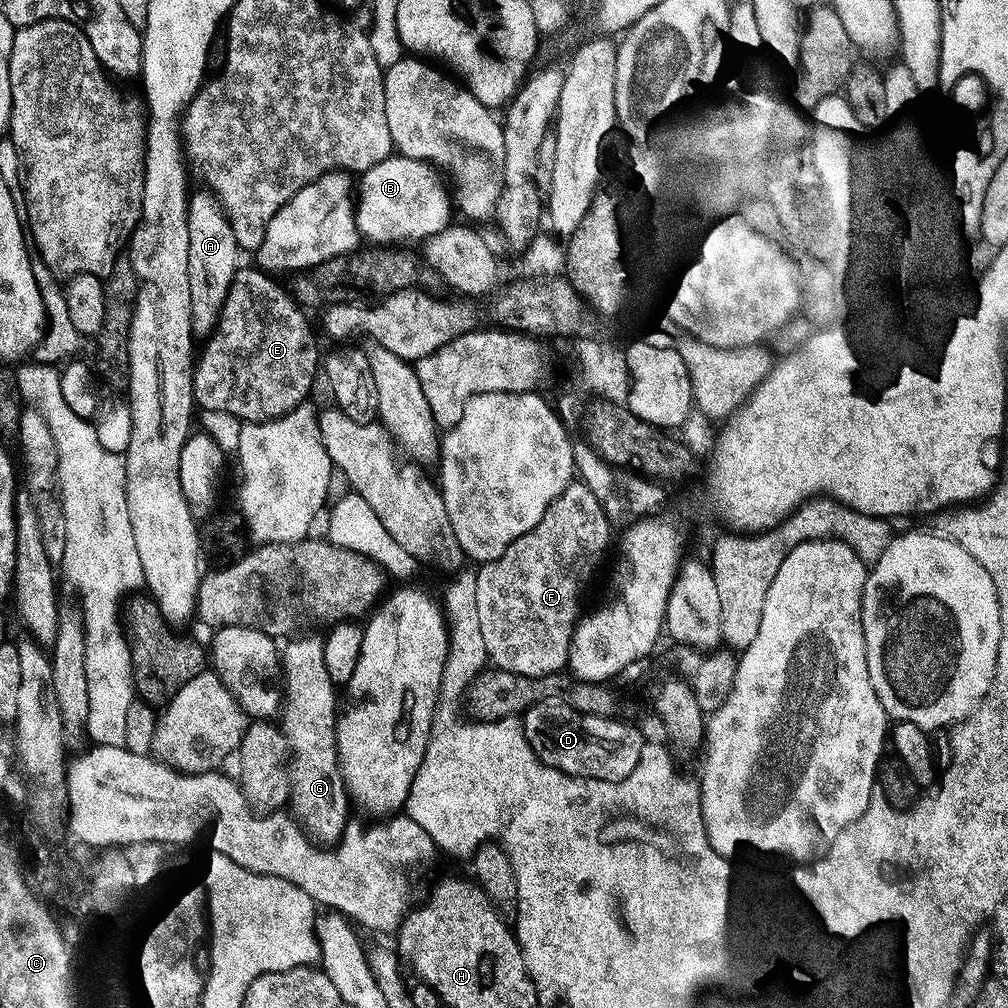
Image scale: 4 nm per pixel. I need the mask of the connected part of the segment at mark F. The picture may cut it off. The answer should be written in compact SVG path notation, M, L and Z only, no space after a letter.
M573 482L550 502L546 514L542 514L542 522L534 530L510 542L497 560L476 568L474 599L478 601L478 626L482 629L482 642L486 642L488 659L495 667L530 678L567 669L572 635L582 615L580 595L603 562L612 531L614 525L598 498L594 498L594 490L583 482Z

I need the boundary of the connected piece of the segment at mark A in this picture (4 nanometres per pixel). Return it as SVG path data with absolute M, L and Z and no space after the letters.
M207 190L196 191L189 197L187 230L189 231L189 265L191 328L195 337L211 335L220 319L222 306L240 267L240 247L233 228L224 215L220 201Z

